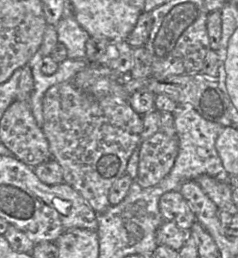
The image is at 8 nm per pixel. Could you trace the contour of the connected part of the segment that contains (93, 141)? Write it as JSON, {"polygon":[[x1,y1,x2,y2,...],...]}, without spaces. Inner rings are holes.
{"polygon":[[73,82,55,84,44,94,42,131,47,138,51,157,60,164,63,181,74,188,96,214,104,213,110,206,110,188,126,173,131,154,142,142,142,130,142,116,133,110,126,99,114,96,95,98,78,89]]}

